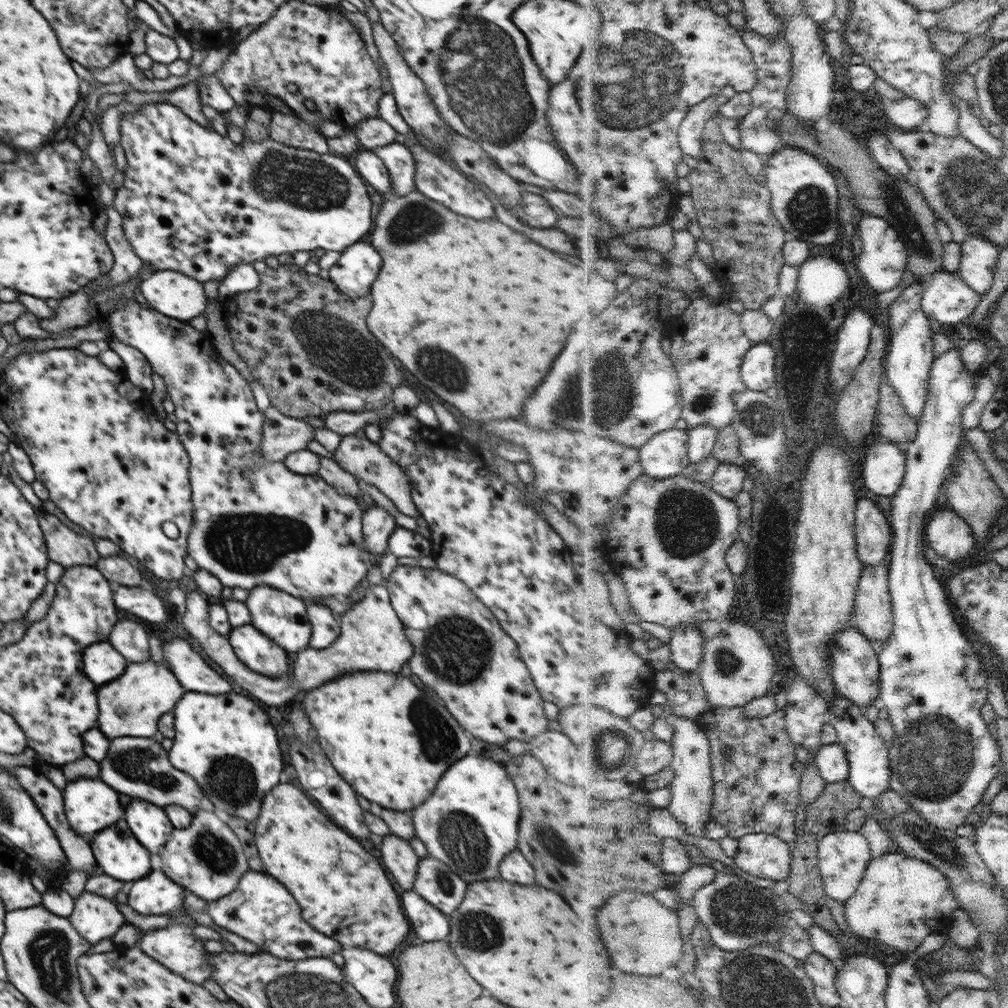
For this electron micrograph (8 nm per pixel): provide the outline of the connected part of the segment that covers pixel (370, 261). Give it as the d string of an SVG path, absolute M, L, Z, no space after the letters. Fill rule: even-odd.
M360 240L341 252L336 264L330 268L329 279L347 297L369 296L380 266L382 258L377 248Z

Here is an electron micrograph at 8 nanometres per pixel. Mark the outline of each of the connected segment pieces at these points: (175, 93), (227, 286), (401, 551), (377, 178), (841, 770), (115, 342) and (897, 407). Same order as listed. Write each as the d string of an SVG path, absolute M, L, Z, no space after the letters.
M200 78L188 83L182 87L178 87L172 91L163 91L167 93L167 99L164 103L172 104L179 110L182 110L190 119L194 120L204 128L211 128L208 118L204 116L201 106L201 98L199 97L198 85Z
M240 263L229 268L226 276L220 280L217 296L232 297L238 293L254 290L260 284L259 274L252 264Z
M397 527L388 540L387 552L396 558L415 558L429 556L432 551L430 539L420 536L416 532Z
M362 148L356 153L358 153L356 155L356 172L358 172L358 175L381 194L391 192L393 186L390 182L389 170L382 160L368 149Z
M838 742L829 745L824 744L817 751L817 765L822 776L829 783L849 781L851 777L851 762L846 747Z
M108 337L103 343L103 346L113 350L116 354L118 354L118 356L120 356L120 358L122 358L125 366L121 369L121 371L123 371L124 375L130 379L132 384L135 384L138 388L141 388L144 391L151 392L153 390L154 385L152 384L152 367L150 366L148 359L137 348L131 347L129 344L126 344L125 342L122 342L114 337Z
M884 381L879 404L881 434L892 443L909 445L919 435L919 422L903 405L898 392Z

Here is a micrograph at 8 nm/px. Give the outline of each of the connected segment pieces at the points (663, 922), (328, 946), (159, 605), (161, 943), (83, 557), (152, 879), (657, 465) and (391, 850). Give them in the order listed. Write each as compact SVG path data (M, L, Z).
M625 890L614 895L600 911L602 934L614 956L616 968L638 974L664 974L684 958L684 938L678 911L668 908L655 894Z
M252 869L246 871L238 881L236 888L221 899L210 901L207 905L207 913L211 916L213 923L220 930L233 932L250 942L259 946L259 950L268 952L280 960L304 960L305 958L331 958L334 952L341 952L343 946L333 938L328 938L314 930L310 924L306 924L301 917L300 905L296 899L284 888L278 880L274 880L268 874L262 872L252 872Z
M114 586L113 601L117 610L140 616L148 622L160 624L166 620L166 607L162 599L151 590L142 587Z
M172 921L163 928L148 930L136 943L148 956L163 964L177 975L202 985L211 978L212 969L207 963L207 950L204 948L203 939L196 938L192 929L186 925L175 925Z
M38 510L37 515L51 562L64 568L76 565L95 566L98 563L101 556L92 540L76 534L56 516L44 510Z
M152 870L144 878L134 881L128 893L128 905L142 916L154 914L173 914L184 906L185 888L176 884L166 873L161 870Z
M668 429L658 433L641 448L645 472L657 479L684 474L691 465L688 429Z
M390 834L383 837L380 842L384 866L404 890L412 891L413 882L418 875L420 858L410 846L410 841Z

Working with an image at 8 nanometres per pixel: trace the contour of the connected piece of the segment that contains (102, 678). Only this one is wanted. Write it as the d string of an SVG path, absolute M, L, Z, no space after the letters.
M108 641L90 644L84 649L84 672L97 686L117 679L126 670L127 665L127 661Z

